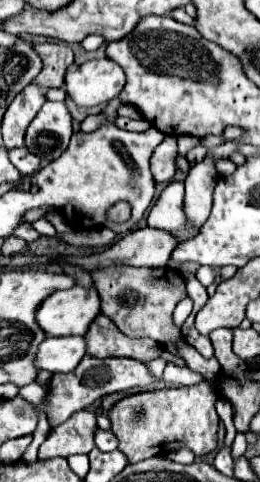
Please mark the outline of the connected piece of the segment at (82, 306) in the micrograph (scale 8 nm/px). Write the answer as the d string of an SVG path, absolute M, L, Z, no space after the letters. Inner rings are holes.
M73 286L51 294L39 306L39 326L51 336L87 334L91 322L101 314L101 300L95 288Z

